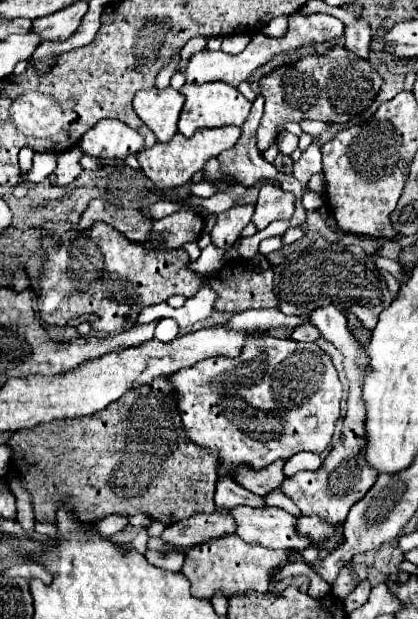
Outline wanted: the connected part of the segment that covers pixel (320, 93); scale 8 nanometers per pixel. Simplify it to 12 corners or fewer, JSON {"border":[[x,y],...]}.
{"border":[[333,45],[259,79],[257,149],[289,121],[349,123],[379,95],[369,59]]}

